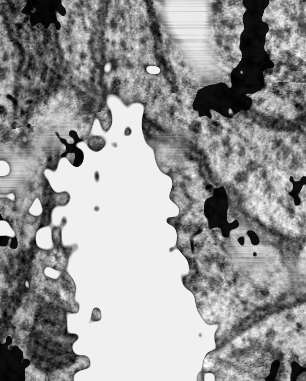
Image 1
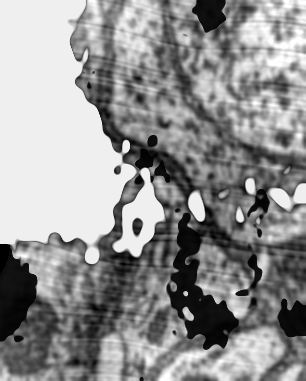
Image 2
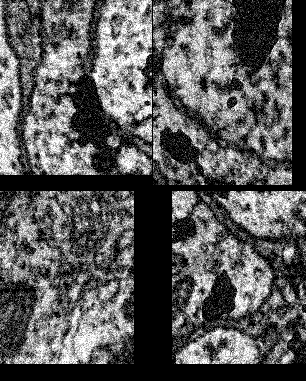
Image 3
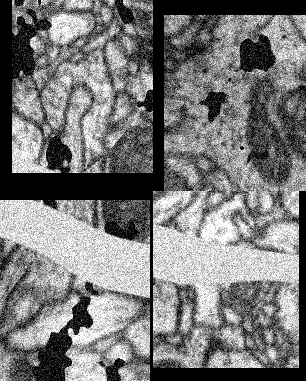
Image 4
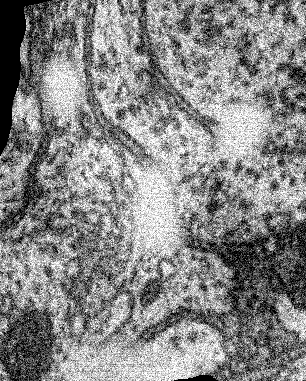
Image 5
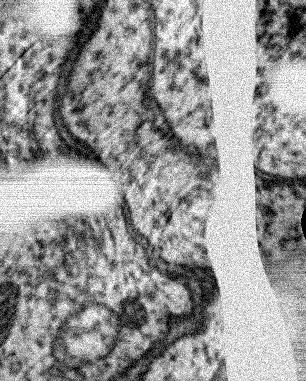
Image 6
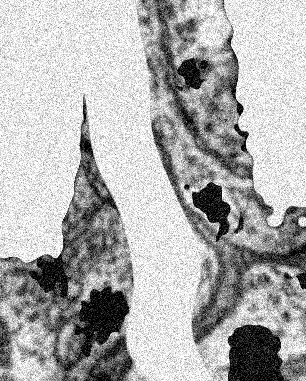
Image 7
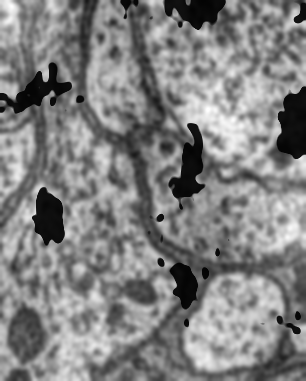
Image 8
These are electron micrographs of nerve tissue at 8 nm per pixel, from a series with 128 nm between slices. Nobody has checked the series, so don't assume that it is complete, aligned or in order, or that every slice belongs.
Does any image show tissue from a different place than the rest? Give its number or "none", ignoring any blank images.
4

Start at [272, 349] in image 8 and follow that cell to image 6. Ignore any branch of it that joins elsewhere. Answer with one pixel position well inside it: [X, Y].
[190, 366]

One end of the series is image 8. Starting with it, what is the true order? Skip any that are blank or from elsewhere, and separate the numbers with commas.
8, 7, 6, 5, 3, 2, 1

